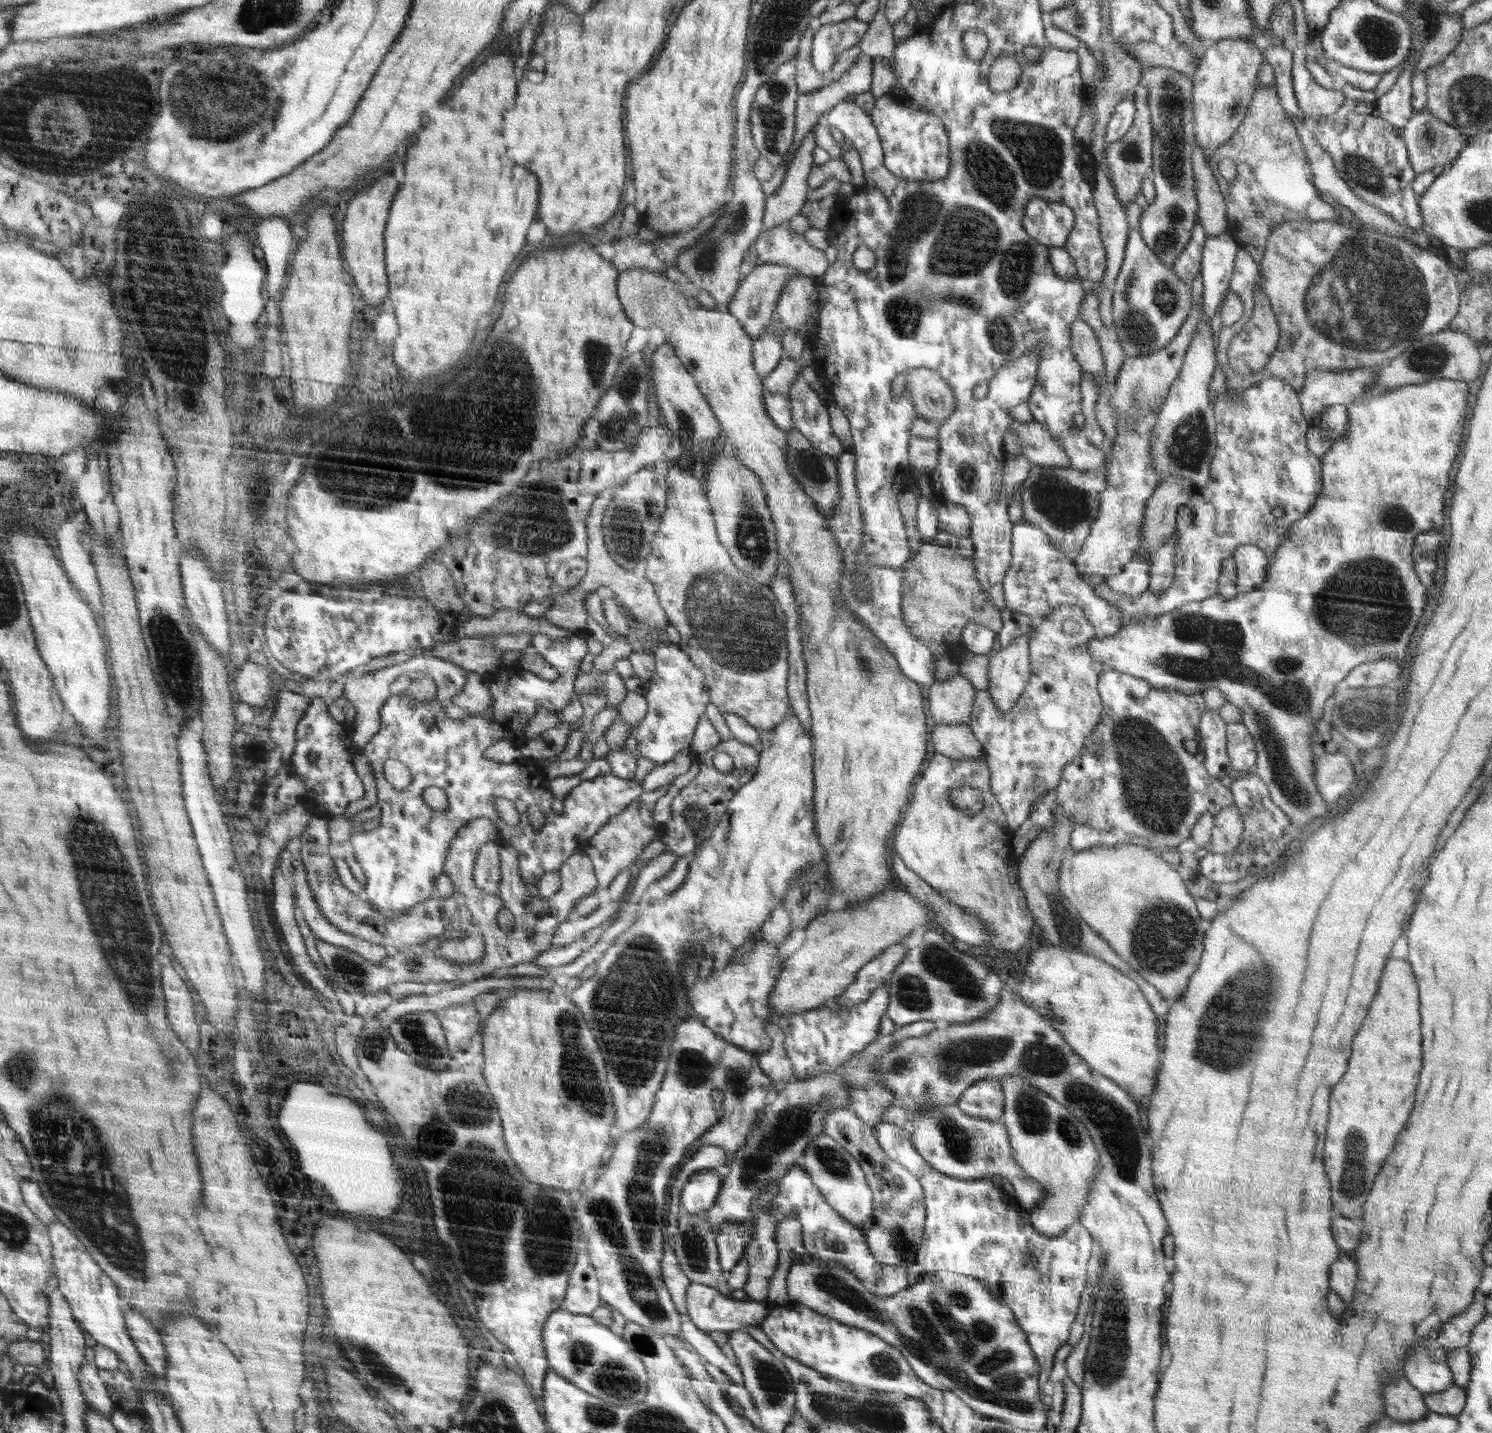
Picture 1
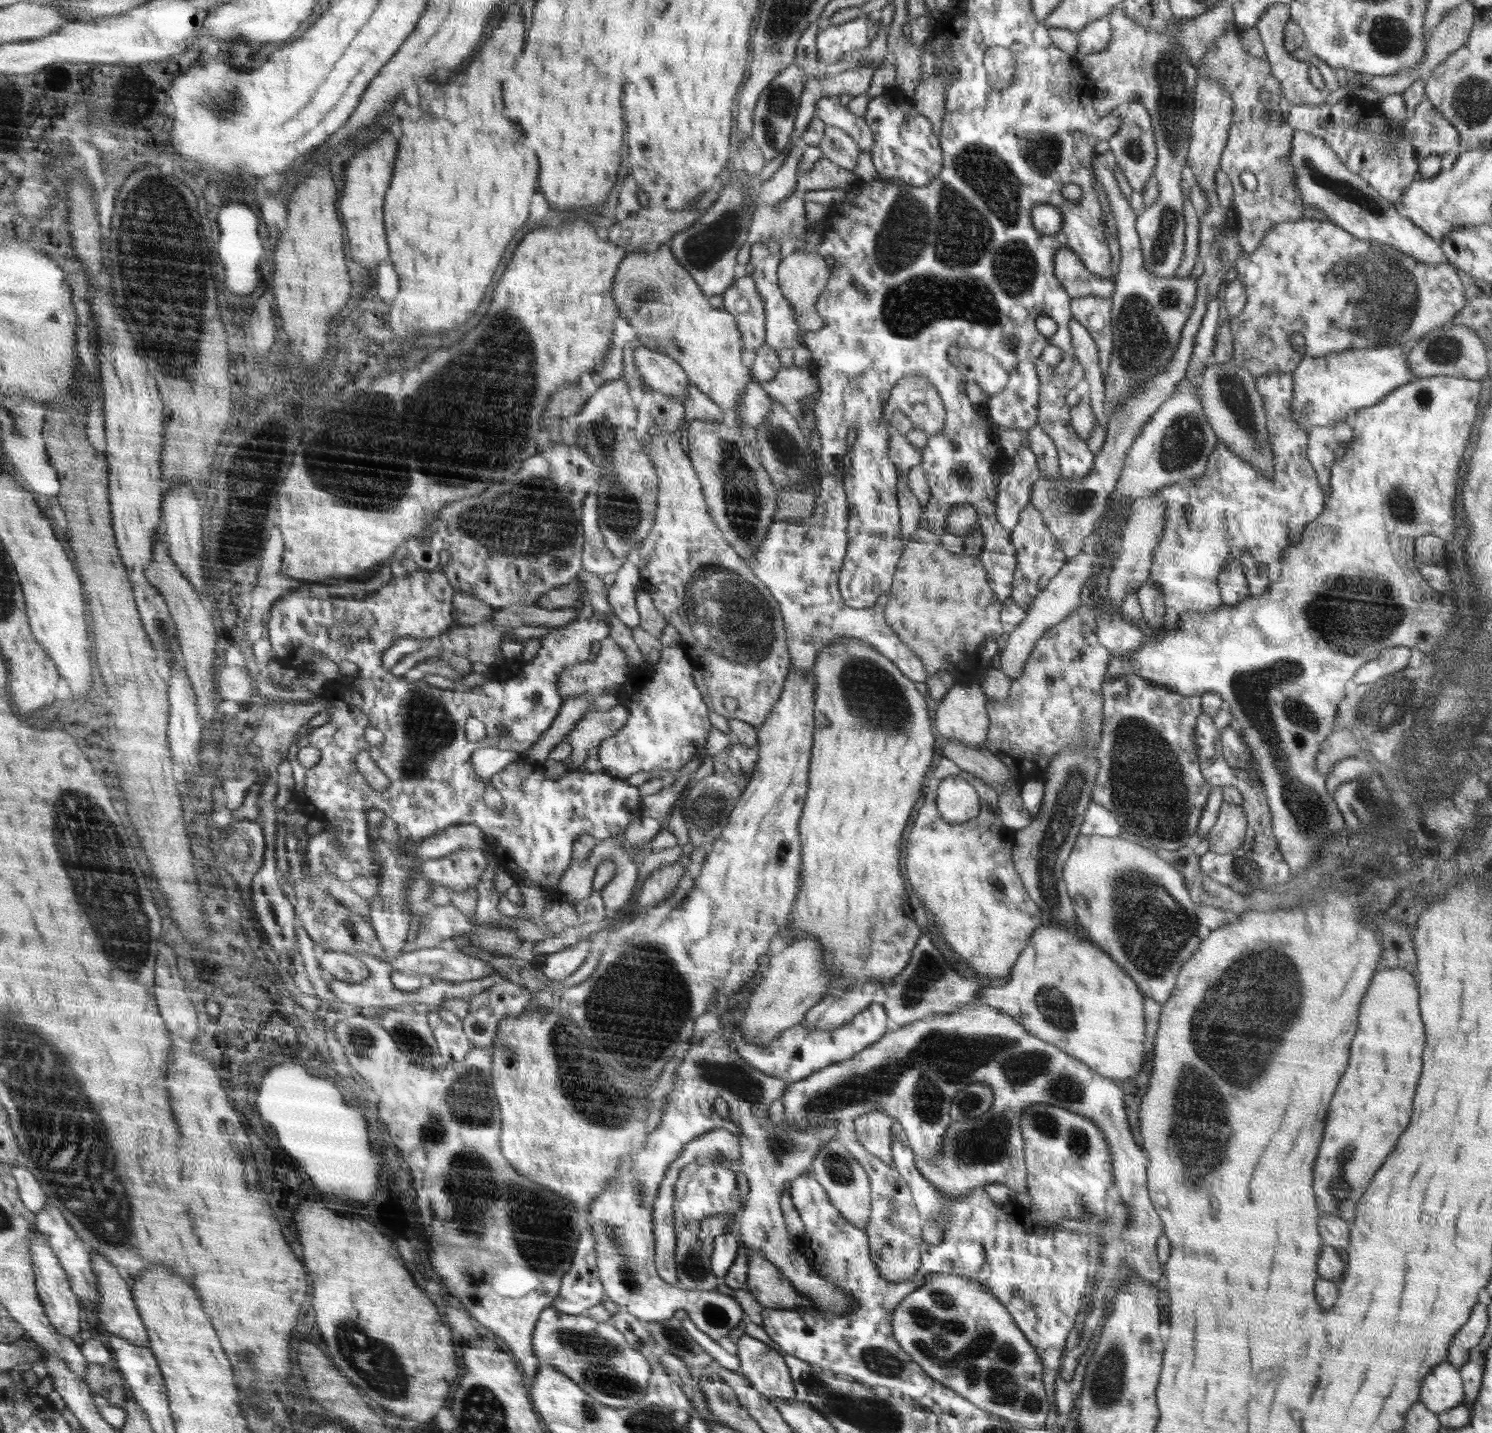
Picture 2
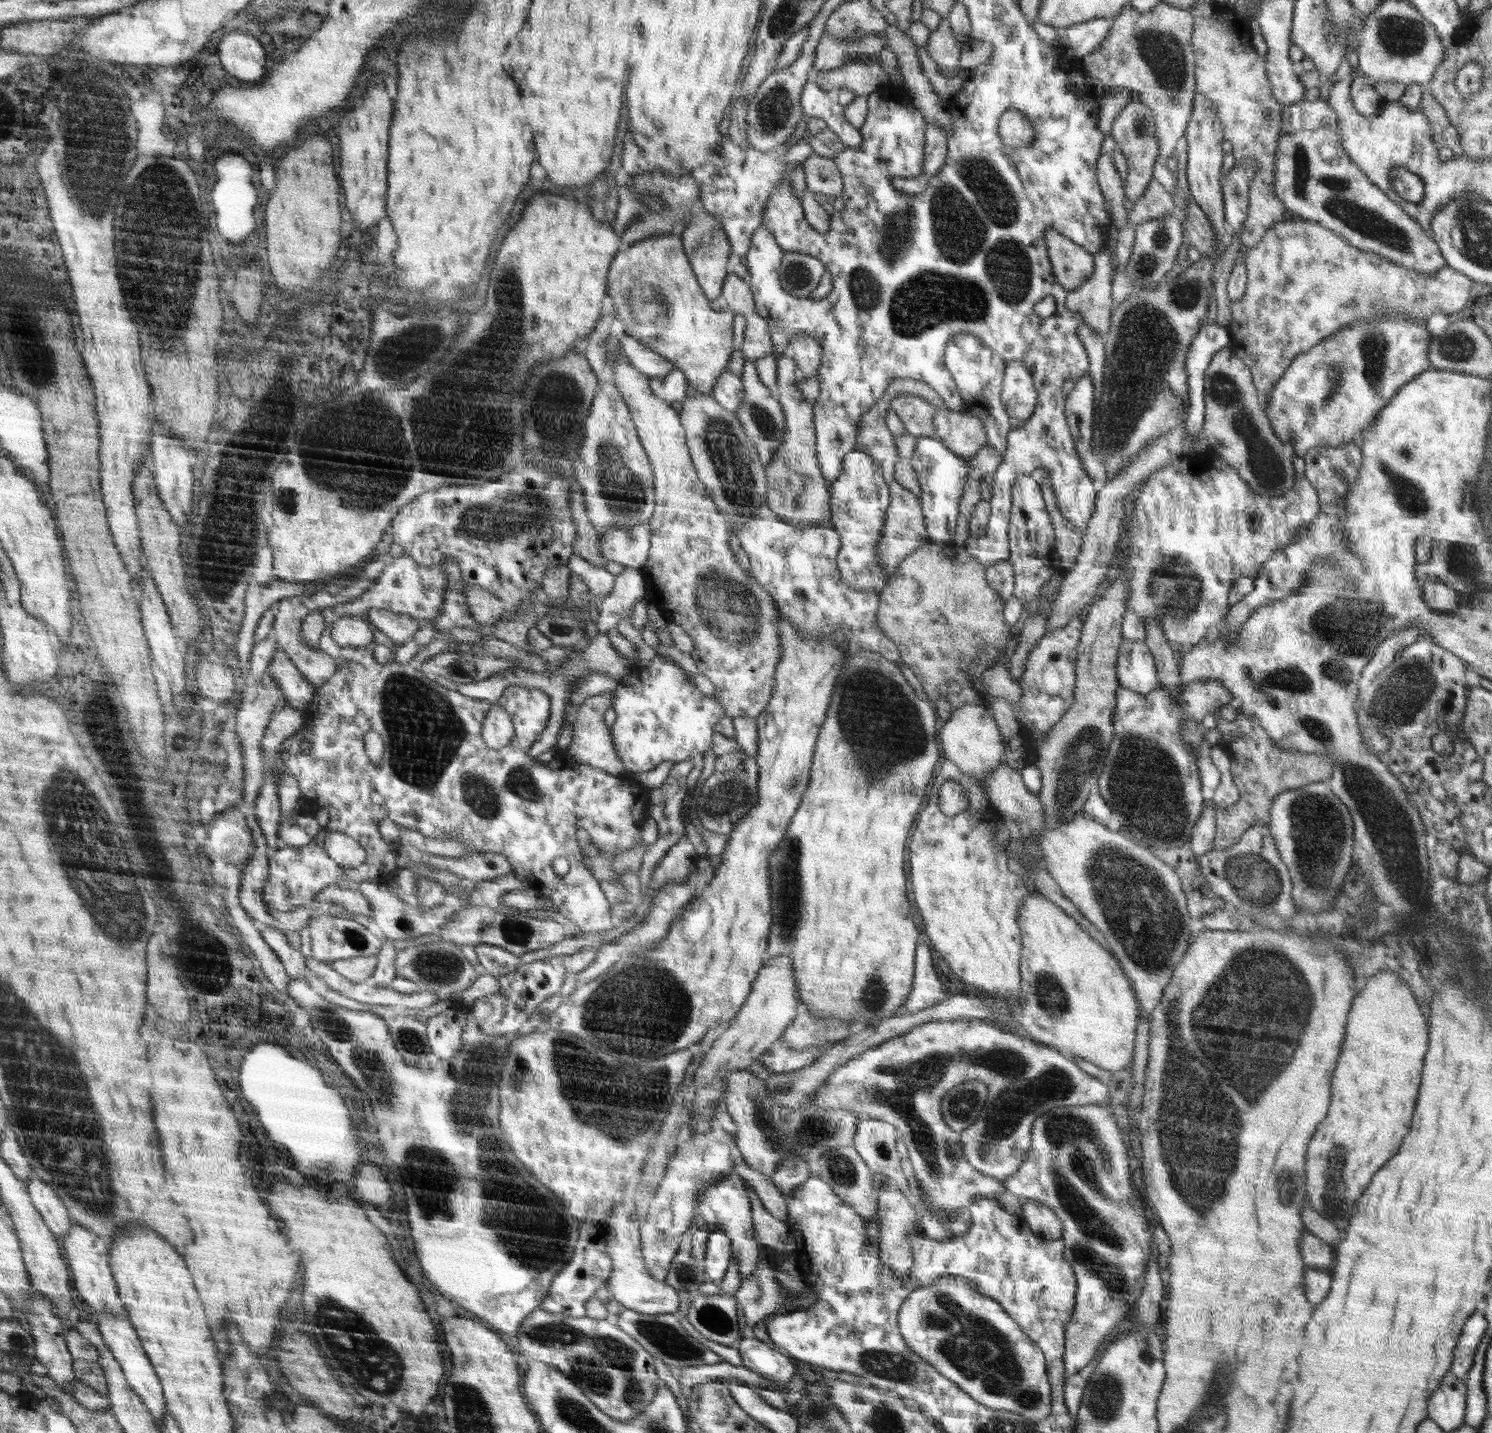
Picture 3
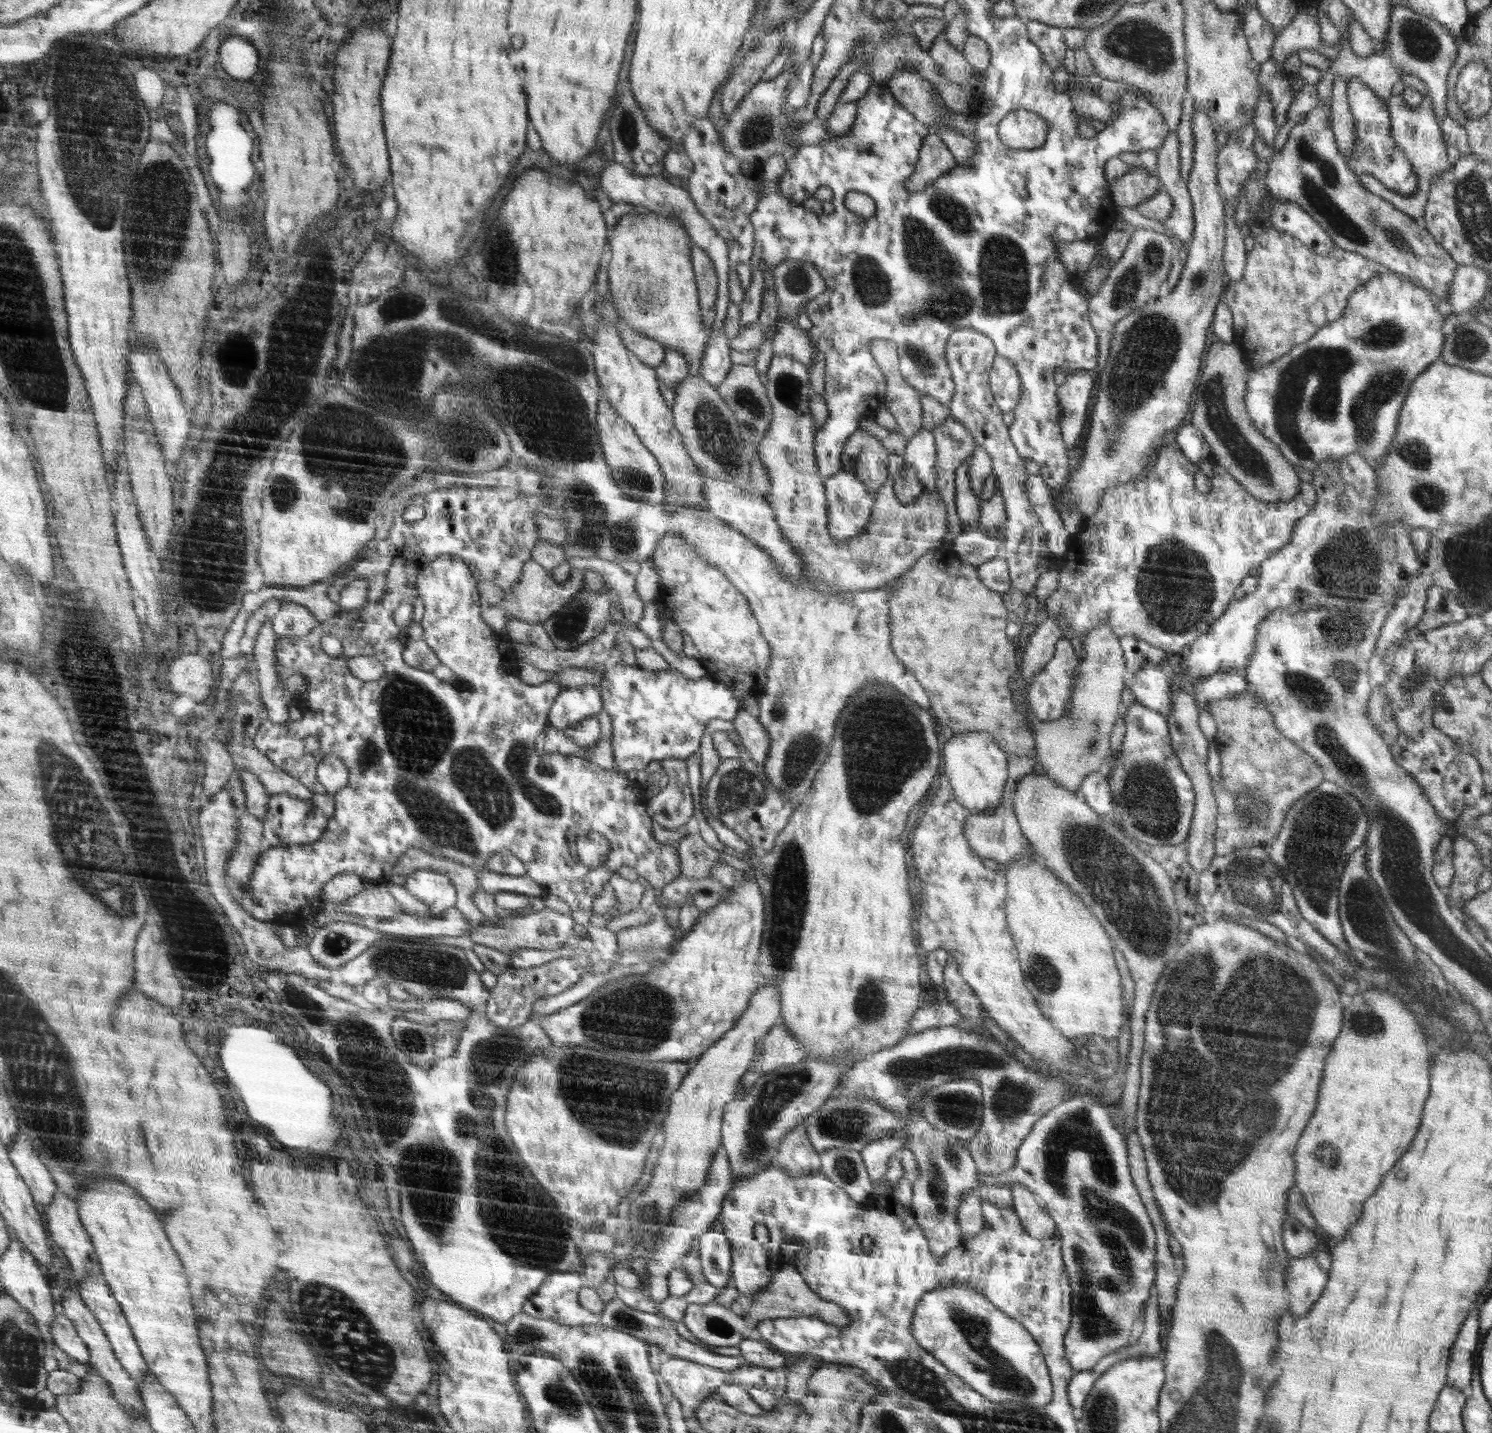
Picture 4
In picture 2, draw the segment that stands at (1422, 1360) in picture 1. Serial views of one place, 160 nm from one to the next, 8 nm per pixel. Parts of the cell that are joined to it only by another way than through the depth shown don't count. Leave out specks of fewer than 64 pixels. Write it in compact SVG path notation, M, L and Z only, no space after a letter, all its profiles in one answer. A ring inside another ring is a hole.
M1448 1361L1435 1366L1422 1382L1420 1402L1438 1414L1463 1404L1463 1380L1459 1370Z

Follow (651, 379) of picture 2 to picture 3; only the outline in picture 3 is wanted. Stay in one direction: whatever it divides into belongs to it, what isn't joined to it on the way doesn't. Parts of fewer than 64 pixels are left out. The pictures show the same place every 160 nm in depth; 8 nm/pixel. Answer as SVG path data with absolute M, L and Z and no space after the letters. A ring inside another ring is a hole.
M624 335L621 336L619 343L621 344L623 356L648 378L665 377L672 372L674 364L668 357L650 350L638 339Z

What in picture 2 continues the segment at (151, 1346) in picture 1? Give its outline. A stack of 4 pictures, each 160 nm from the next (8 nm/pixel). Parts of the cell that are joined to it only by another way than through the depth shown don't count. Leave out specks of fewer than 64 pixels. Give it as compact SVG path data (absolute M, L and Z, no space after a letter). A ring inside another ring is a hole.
M92 1248L88 1249L93 1255L93 1273L97 1278L99 1325L113 1335L136 1343L138 1346L149 1348L148 1330L146 1330L144 1320L141 1318L141 1312L138 1312L137 1304L133 1301L130 1283L122 1278L119 1270L104 1255L100 1255L98 1251L94 1251Z

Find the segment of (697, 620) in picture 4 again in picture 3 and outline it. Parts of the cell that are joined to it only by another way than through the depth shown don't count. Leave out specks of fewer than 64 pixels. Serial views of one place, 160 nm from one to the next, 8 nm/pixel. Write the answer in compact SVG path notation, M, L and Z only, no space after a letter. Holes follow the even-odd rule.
M626 357L614 361L612 370L614 386L617 386L622 398L628 403L642 446L652 463L653 474L658 474L658 514L649 518L652 550L649 552L649 561L638 568L646 586L644 600L656 606L667 623L682 628L692 638L694 652L691 656L697 661L698 673L704 674L714 685L715 695L725 714L732 719L758 717L776 687L775 670L782 650L777 631L777 603L757 582L750 581L742 566L738 565L737 556L728 542L728 534L732 534L730 522L711 498L701 477L696 476L697 470L694 470L691 454L688 454L689 446L686 446L687 438L684 426L681 425L680 413L658 394L654 394L650 378Z

